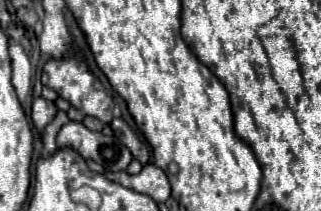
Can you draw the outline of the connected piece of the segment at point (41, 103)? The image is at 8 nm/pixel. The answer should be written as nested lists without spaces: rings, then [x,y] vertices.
[[[37,97],[33,101],[33,111],[31,111],[31,119],[33,119],[33,125],[43,131],[47,123],[51,123],[51,119],[57,115],[57,107],[53,101],[47,101],[43,97]]]

